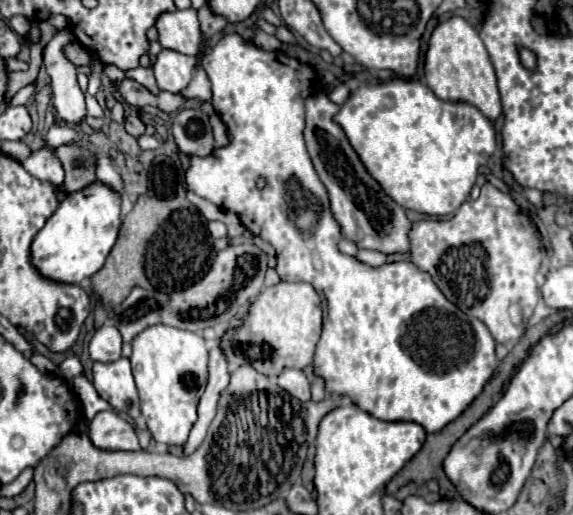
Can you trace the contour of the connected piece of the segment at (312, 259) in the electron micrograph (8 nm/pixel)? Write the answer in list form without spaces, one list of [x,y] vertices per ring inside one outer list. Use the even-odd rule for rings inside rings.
[[[226,34],[206,52],[202,66],[212,82],[212,104],[228,128],[230,146],[216,148],[212,158],[190,158],[190,168],[186,170],[188,188],[214,204],[220,204],[220,208],[238,214],[248,230],[258,230],[258,236],[276,248],[276,272],[282,280],[308,282],[326,296],[324,334],[316,346],[314,370],[326,380],[330,394],[352,398],[356,406],[380,420],[416,422],[426,432],[440,432],[472,404],[484,384],[492,378],[498,366],[492,334],[478,318],[466,316],[448,302],[430,274],[420,272],[412,262],[370,268],[354,256],[338,252],[336,246],[342,238],[340,226],[336,226],[336,220],[332,218],[328,194],[310,162],[302,134],[304,102],[322,88],[318,74],[308,64],[302,64],[298,58],[290,58],[284,52],[266,52],[240,34]],[[258,176],[264,176],[268,182],[264,190],[256,188]],[[414,318],[416,340],[408,340],[408,344],[412,342],[414,346],[402,346],[402,336],[408,334]],[[430,366],[454,368],[436,372]]]

